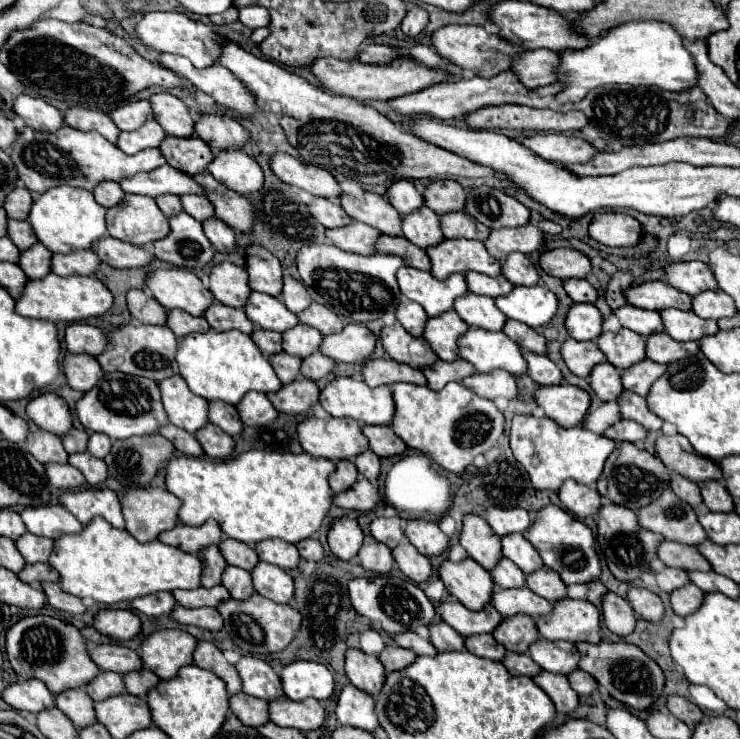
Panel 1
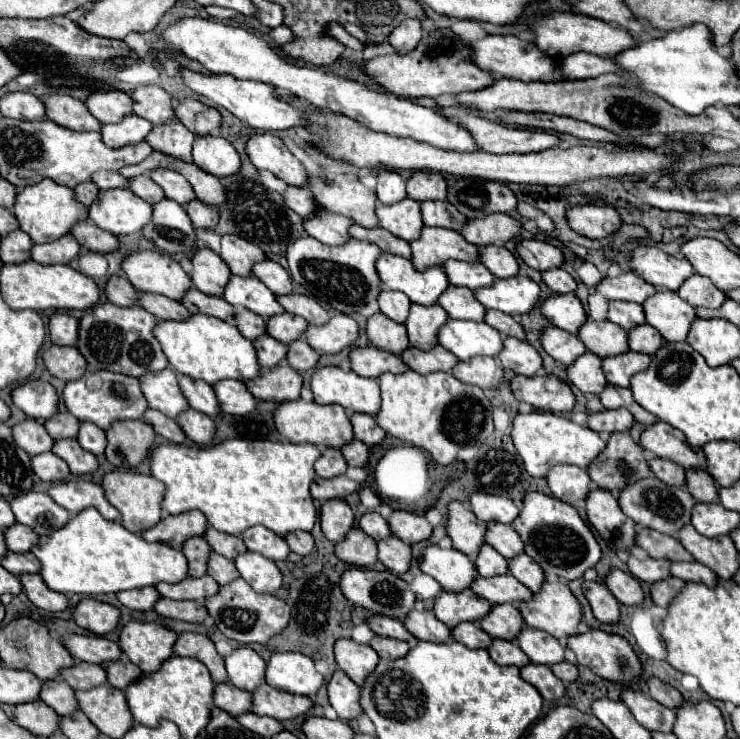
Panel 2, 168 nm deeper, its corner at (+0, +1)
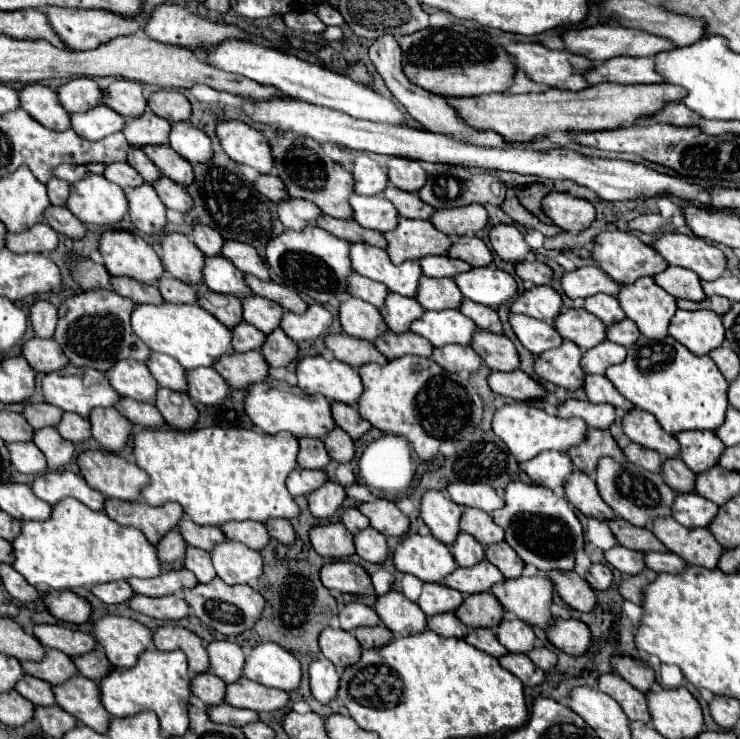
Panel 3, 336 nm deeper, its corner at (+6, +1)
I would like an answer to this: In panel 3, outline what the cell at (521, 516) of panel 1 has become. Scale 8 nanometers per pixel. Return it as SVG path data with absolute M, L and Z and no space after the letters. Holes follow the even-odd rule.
M457 482L457 484L449 484L447 492L451 494L453 502L457 502L463 508L477 508L483 512L493 512L499 510L505 500L491 488L485 484L465 484L465 482Z

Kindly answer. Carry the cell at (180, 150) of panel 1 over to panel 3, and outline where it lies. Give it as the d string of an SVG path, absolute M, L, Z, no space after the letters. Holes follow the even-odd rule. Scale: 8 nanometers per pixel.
M147 110L143 116L127 120L123 134L133 146L157 146L157 144L167 144L169 142L169 130L171 124L165 122L163 118L157 118L151 110Z

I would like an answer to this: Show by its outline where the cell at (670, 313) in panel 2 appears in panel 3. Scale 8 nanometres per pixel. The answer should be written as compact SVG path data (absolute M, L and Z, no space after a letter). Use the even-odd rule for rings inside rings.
M639 278L637 282L623 286L617 300L627 318L639 326L643 336L651 340L669 336L669 322L677 312L677 302L671 294L665 294L653 278Z

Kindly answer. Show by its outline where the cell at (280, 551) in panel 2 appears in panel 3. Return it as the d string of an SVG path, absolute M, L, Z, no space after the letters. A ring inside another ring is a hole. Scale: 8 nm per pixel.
M253 520L227 522L225 526L221 526L221 530L225 532L227 540L241 542L241 544L249 546L251 550L257 550L257 552L263 550L271 542L267 528L261 522L253 522Z

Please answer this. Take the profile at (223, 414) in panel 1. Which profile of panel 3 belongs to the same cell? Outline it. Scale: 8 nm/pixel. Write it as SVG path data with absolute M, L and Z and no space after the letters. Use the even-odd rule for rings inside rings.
M151 354L149 358L149 370L155 376L155 380L159 382L159 386L175 390L175 392L189 392L187 386L187 374L185 370L181 370L181 366L165 354Z

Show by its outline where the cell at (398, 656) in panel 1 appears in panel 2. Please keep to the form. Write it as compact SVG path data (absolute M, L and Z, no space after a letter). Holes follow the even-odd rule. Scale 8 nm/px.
M373 636L369 646L379 654L379 658L385 658L385 660L401 658L411 648L409 642L405 640L395 640L395 638L385 638L385 636Z

